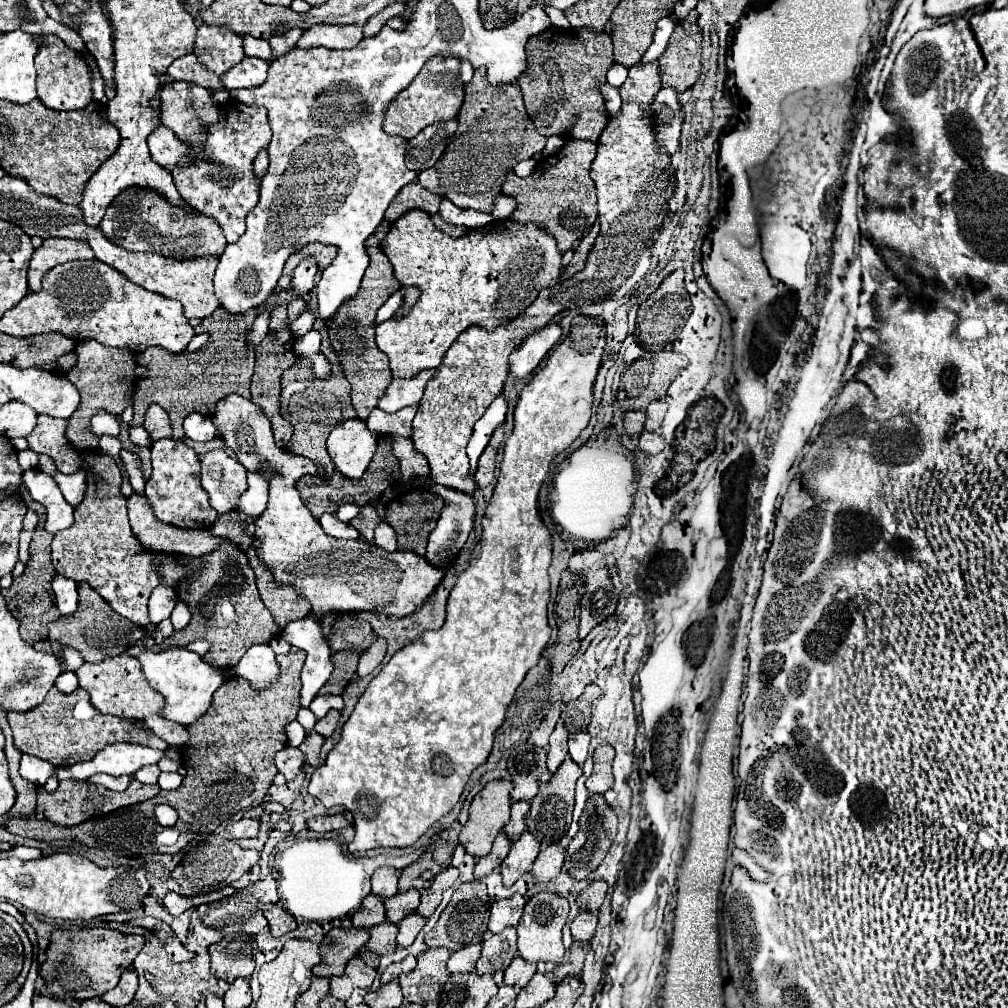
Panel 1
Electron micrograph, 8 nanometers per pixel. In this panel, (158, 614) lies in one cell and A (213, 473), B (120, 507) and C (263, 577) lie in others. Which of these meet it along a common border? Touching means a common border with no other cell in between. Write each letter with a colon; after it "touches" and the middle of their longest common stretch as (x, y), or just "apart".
A: apart
B: touches (150, 595)
C: apart

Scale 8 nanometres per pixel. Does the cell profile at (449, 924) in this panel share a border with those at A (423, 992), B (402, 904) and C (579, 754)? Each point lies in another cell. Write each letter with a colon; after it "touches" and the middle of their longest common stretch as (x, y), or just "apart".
A: touches (440, 946)
B: apart
C: apart

